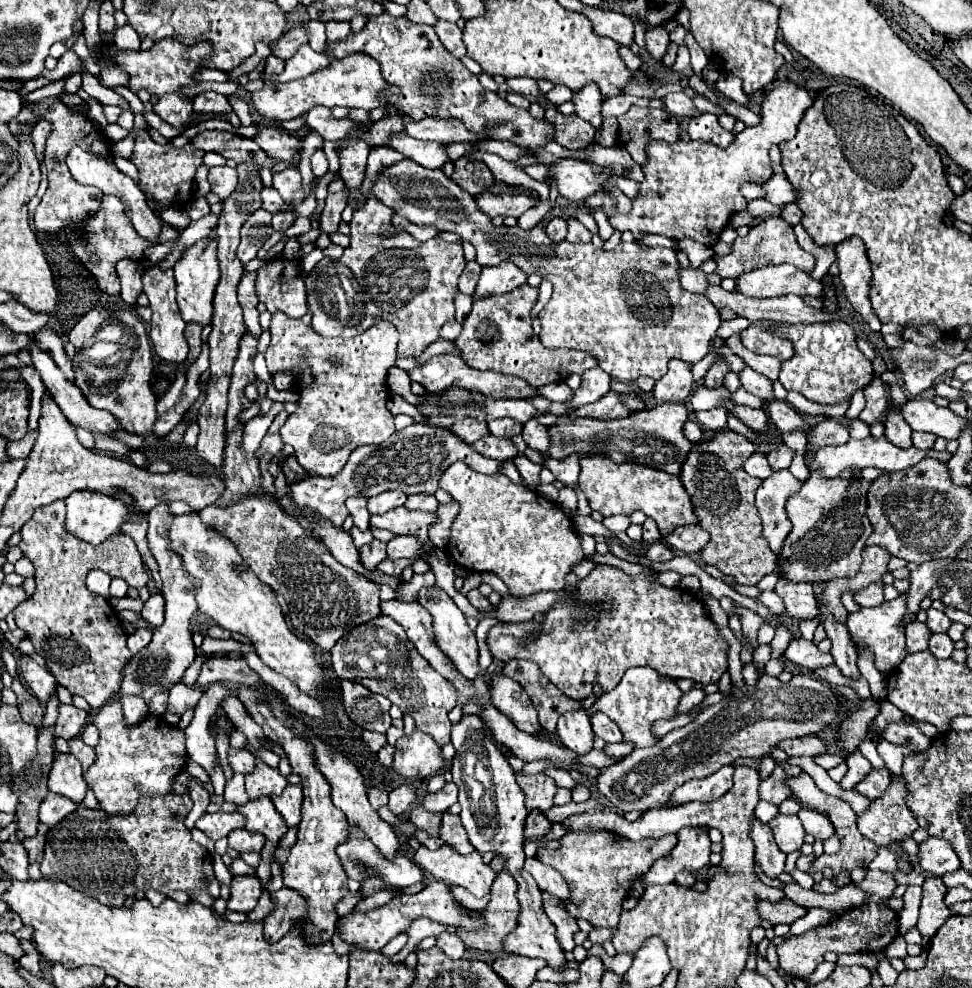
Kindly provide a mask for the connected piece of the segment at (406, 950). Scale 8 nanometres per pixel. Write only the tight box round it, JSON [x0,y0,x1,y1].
[392,918,446,964]

